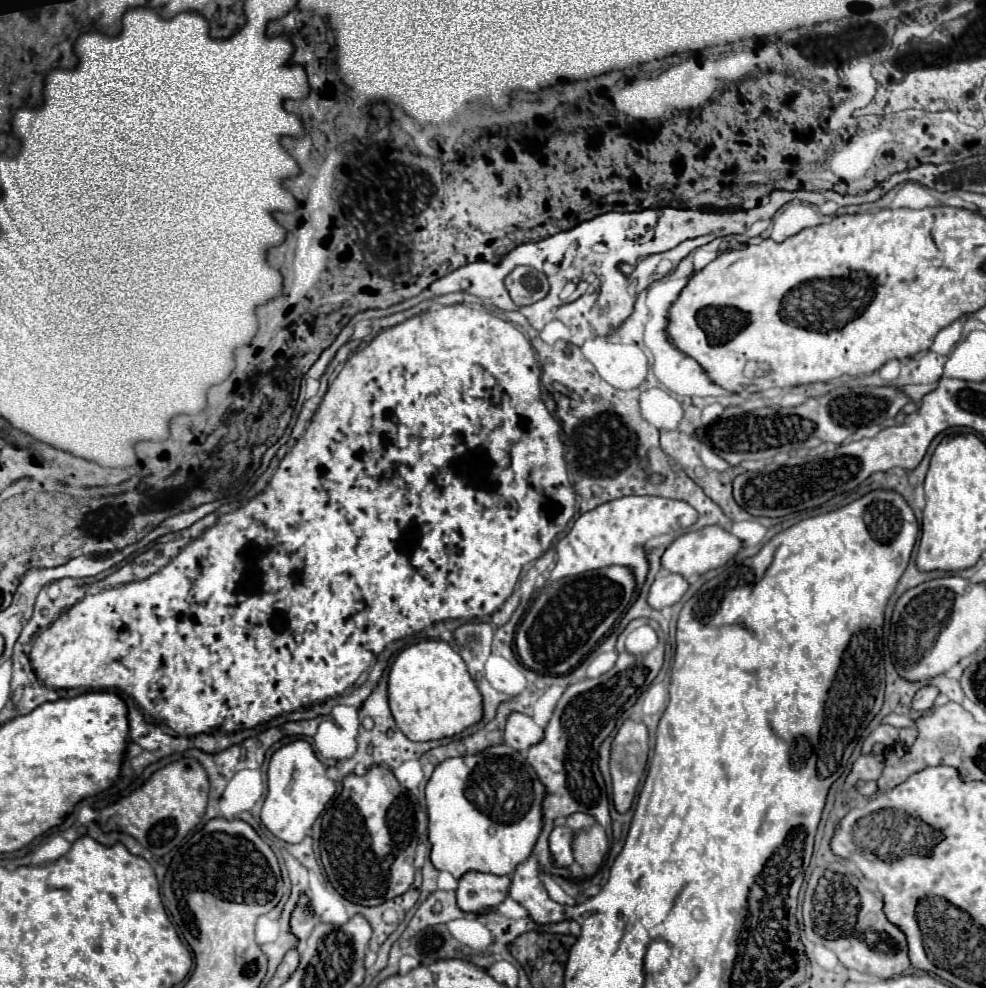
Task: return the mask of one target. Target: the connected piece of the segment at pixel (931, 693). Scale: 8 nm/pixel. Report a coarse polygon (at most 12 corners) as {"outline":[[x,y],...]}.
{"outline":[[934,685],[918,689],[912,701],[914,711],[928,711],[938,697]]}

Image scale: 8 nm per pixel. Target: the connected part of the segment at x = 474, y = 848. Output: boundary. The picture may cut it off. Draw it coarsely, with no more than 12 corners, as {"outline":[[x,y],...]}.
{"outline":[[522,751],[442,761],[426,783],[432,863],[510,875],[542,831]]}

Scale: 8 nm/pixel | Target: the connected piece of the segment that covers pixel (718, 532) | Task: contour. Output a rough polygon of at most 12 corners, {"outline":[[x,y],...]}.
{"outline":[[722,527],[684,533],[664,551],[670,573],[726,565],[742,547]]}

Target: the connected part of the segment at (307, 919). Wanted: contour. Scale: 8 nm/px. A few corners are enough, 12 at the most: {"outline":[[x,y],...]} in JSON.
{"outline":[[300,893],[290,915],[290,933],[308,939],[318,923],[310,899]]}

